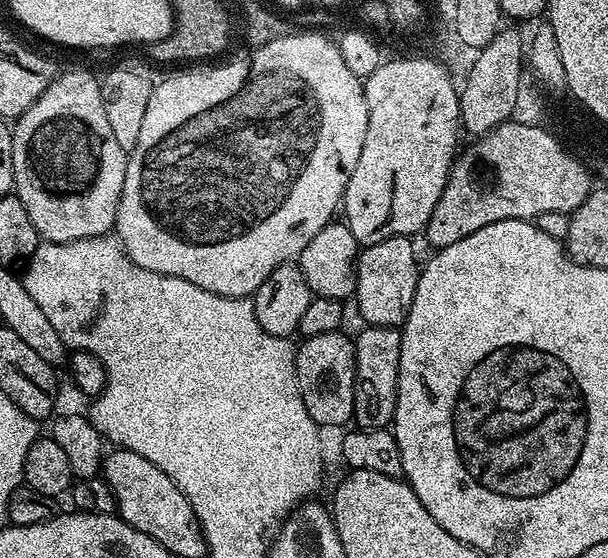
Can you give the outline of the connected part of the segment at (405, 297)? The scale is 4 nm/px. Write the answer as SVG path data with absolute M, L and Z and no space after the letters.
M392 235L378 243L360 248L357 256L355 302L370 327L404 327L405 318L415 297L419 262L413 252L414 240L408 235Z

